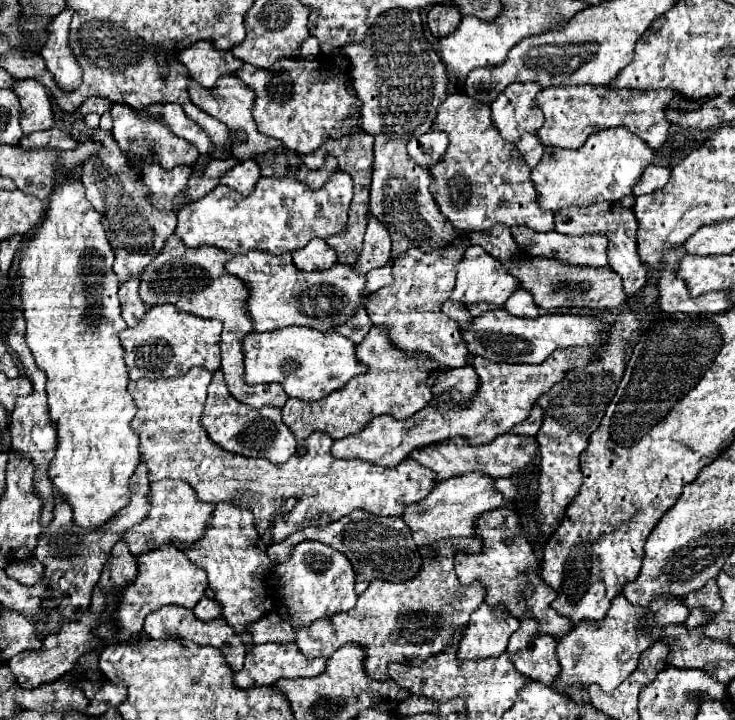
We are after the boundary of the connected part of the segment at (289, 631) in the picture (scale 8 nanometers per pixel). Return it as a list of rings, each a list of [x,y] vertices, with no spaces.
[[[269,613],[267,617],[255,621],[251,625],[253,643],[295,643],[295,629],[283,621],[277,613]]]

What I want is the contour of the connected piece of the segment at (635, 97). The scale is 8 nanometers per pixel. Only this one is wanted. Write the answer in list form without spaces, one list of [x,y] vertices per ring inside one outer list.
[[[577,85],[577,87],[547,87],[535,97],[535,105],[543,111],[545,123],[535,133],[543,145],[561,147],[561,149],[579,149],[591,133],[609,127],[627,127],[631,133],[647,141],[649,147],[661,149],[669,139],[667,111],[673,107],[681,113],[695,111],[707,97],[703,99],[687,99],[673,89],[655,89],[655,91],[635,91],[635,89],[613,89],[611,85]]]

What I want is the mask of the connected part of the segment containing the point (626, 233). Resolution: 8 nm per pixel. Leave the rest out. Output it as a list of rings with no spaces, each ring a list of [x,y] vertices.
[[[599,201],[599,205],[585,205],[585,207],[567,207],[555,213],[555,229],[567,235],[581,235],[581,233],[605,233],[609,237],[609,267],[623,277],[623,289],[629,301],[635,301],[641,287],[647,281],[647,269],[639,261],[637,253],[637,219],[633,209],[623,209],[619,203],[611,205],[607,201]]]

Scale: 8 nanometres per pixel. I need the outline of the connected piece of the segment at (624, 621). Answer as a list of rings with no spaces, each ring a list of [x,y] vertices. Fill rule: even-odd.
[[[623,595],[615,597],[607,615],[599,621],[581,621],[567,637],[557,643],[557,657],[561,665],[555,691],[565,691],[571,685],[597,683],[605,693],[619,687],[627,675],[637,669],[639,655],[663,637],[663,629],[669,625],[681,625],[689,617],[689,607],[681,603],[681,597],[663,595],[645,607],[631,605]]]

